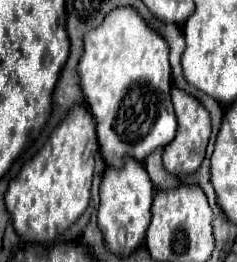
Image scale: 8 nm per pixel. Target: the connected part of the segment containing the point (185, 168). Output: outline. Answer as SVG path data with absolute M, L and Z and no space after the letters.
M171 86L171 102L175 108L179 128L177 128L175 140L169 146L165 146L165 150L163 150L163 164L169 174L193 174L193 172L197 172L199 164L205 158L205 148L209 142L209 134L211 134L209 112L197 98L193 98L191 94L187 94L175 86Z

